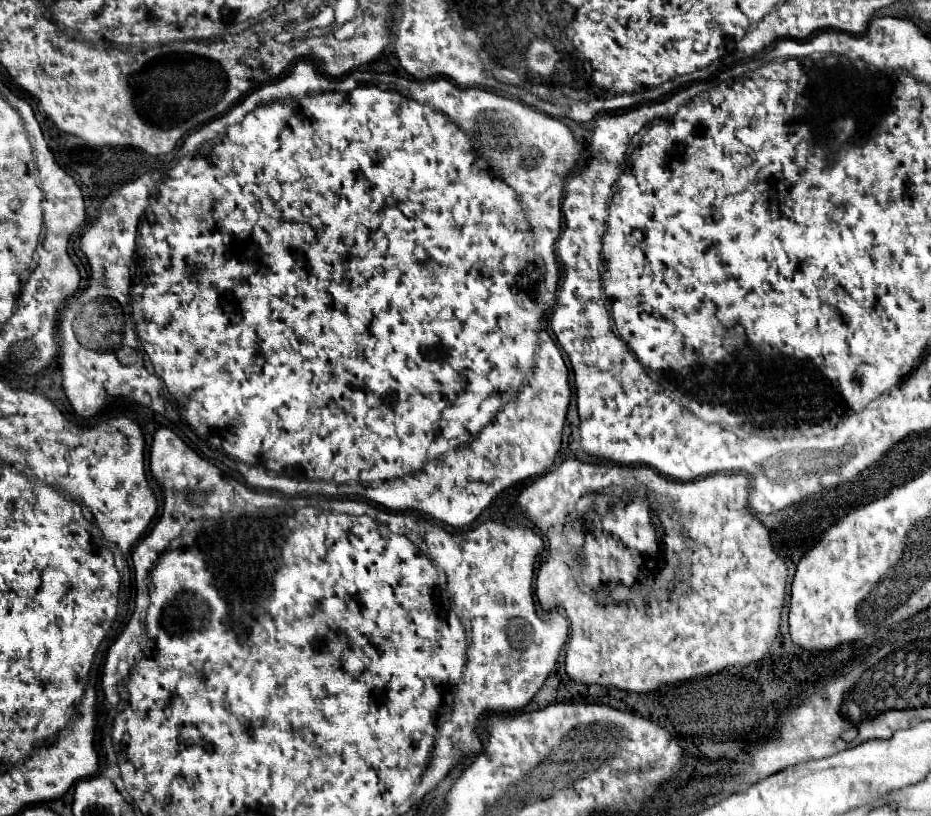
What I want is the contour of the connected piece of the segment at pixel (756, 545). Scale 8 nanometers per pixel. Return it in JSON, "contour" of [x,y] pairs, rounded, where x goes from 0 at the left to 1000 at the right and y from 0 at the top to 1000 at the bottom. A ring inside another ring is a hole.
{"contour":[[[609,564],[600,574],[583,581],[570,596],[560,600],[552,613],[551,621],[555,623],[551,623],[551,627],[557,629],[559,618],[563,632],[590,659],[588,684],[581,689],[579,701],[577,701],[579,721],[575,718],[575,728],[579,723],[579,738],[583,748],[594,748],[594,745],[605,748],[609,750],[613,760],[611,784],[607,789],[607,801],[609,801],[607,821],[611,831],[615,831],[618,836],[626,836],[626,838],[646,838],[646,841],[661,841],[661,843],[680,846],[680,848],[699,848],[712,838],[725,838],[731,833],[740,833],[744,828],[772,824],[785,816],[796,816],[796,814],[802,816],[807,811],[817,809],[826,799],[828,787],[837,777],[837,760],[839,760],[839,748],[843,738],[843,718],[845,718],[845,694],[830,674],[828,662],[826,662],[826,650],[802,625],[805,588],[802,583],[798,582],[805,582],[805,578],[802,581],[779,578],[779,581],[766,581],[766,583],[757,583],[757,586],[742,588],[742,591],[730,591],[715,587],[695,571],[626,569],[626,566]],[[729,642],[734,645],[734,657],[742,659],[740,672],[738,672],[736,659],[731,657]]]}

